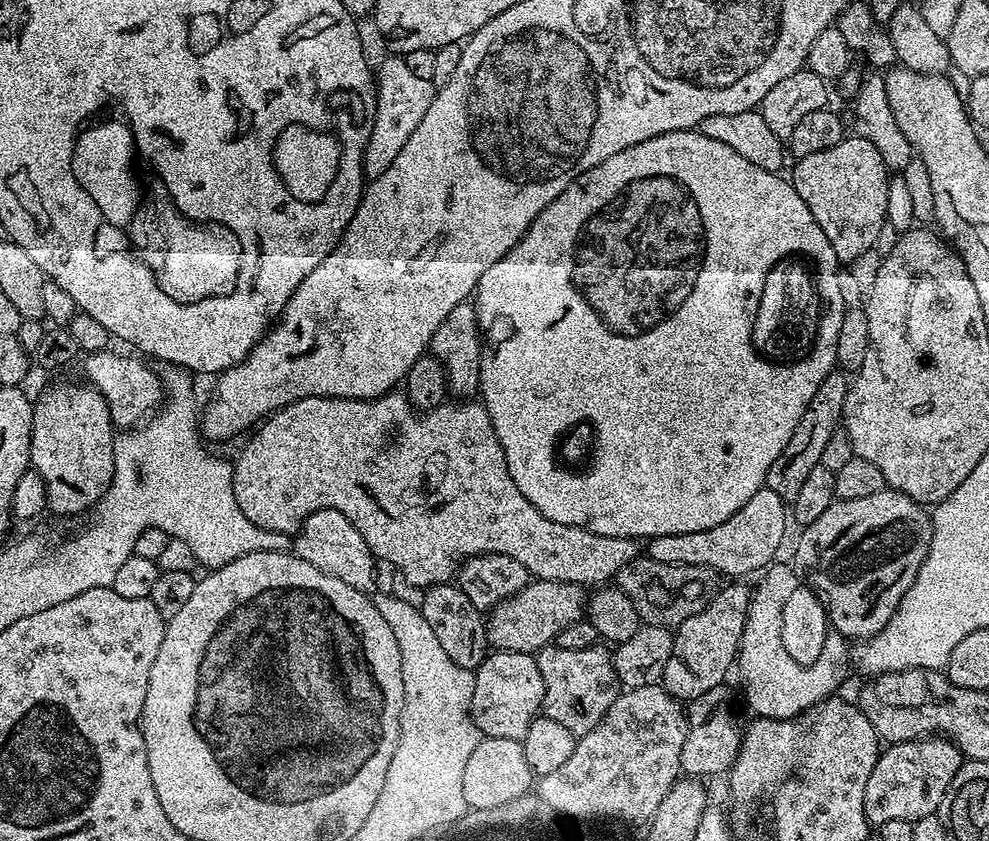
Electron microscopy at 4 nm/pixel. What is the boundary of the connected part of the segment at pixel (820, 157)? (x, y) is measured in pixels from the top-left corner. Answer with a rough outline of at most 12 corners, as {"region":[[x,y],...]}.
{"region":[[848,134],[795,161],[790,183],[837,260],[886,228],[890,172]]}

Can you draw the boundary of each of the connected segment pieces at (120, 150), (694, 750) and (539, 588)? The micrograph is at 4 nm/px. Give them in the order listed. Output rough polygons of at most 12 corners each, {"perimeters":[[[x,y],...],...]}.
{"perimeters":[[[128,129],[87,131],[73,176],[113,228],[139,198]],[[728,686],[686,708],[680,770],[723,777],[742,723]],[[533,579],[491,609],[501,652],[547,648],[585,619],[581,585]]]}

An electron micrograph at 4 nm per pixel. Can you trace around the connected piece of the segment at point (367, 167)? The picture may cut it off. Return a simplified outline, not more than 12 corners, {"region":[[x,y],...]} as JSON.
{"region":[[388,54],[375,73],[376,113],[364,175],[382,174],[438,88]]}

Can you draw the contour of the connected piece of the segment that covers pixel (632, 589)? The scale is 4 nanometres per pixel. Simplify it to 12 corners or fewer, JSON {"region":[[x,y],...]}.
{"region":[[637,555],[615,583],[644,624],[673,630],[722,587],[706,566]]}

